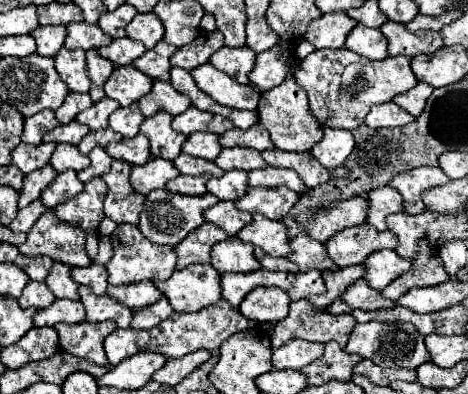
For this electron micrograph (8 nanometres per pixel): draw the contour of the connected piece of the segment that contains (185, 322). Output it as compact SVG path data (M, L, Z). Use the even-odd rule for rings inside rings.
M220 300L216 304L212 304L210 308L204 308L200 312L192 312L192 314L174 314L170 320L160 322L160 326L152 328L152 330L122 330L116 328L112 334L108 334L104 338L104 350L106 356L110 360L112 366L118 366L122 360L138 354L138 352L158 352L164 354L168 358L180 358L192 350L200 350L206 348L210 352L216 352L220 348L220 344L230 338L236 332L244 332L254 328L256 324L248 318L244 318L238 310L234 310L226 300Z

